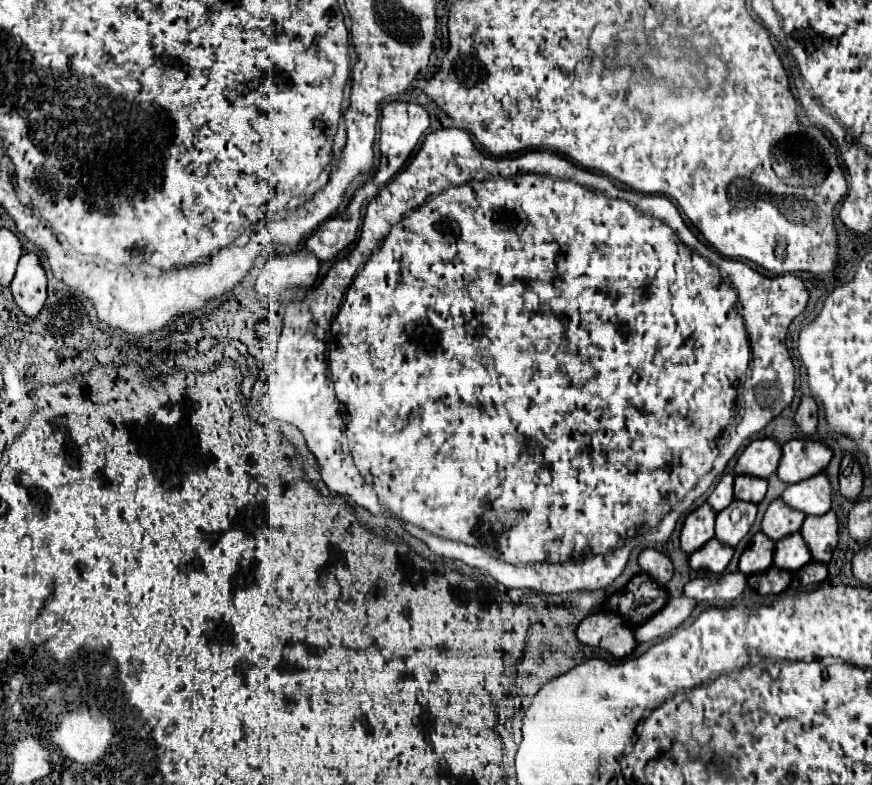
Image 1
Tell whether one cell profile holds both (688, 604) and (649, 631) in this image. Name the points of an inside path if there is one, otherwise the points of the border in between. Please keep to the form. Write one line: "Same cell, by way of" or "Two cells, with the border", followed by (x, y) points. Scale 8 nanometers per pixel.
Same cell, by way of (669, 623)

